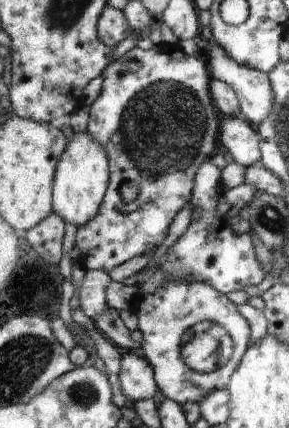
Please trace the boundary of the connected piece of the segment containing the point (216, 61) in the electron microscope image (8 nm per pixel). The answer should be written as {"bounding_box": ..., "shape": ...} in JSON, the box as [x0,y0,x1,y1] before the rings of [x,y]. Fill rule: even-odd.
{"bounding_box":[201,36,273,128],"shape":[[[207,36],[201,40],[203,51],[208,55],[206,64],[209,74],[234,89],[239,100],[240,115],[256,128],[273,108],[273,90],[268,75],[248,65],[237,63],[212,37]]]}

